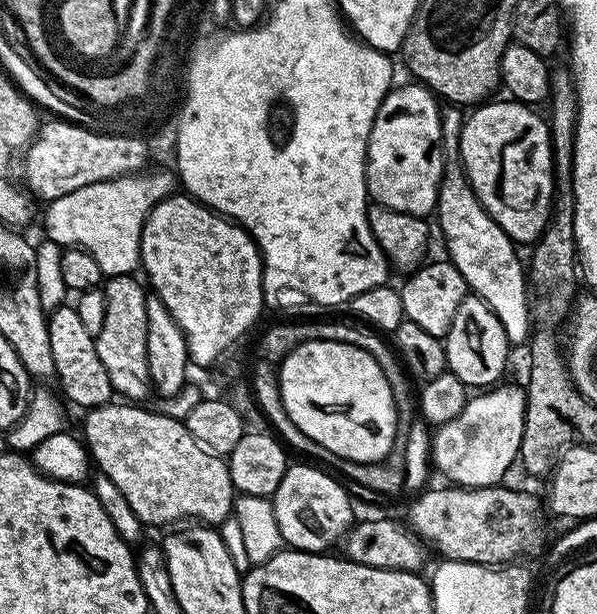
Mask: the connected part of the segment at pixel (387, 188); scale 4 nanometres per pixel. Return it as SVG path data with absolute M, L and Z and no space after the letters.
M410 82L404 87L392 86L377 109L377 117L371 126L365 152L367 193L374 202L385 205L389 209L427 217L434 212L435 203L439 199L439 182L443 176L441 103L423 83Z

